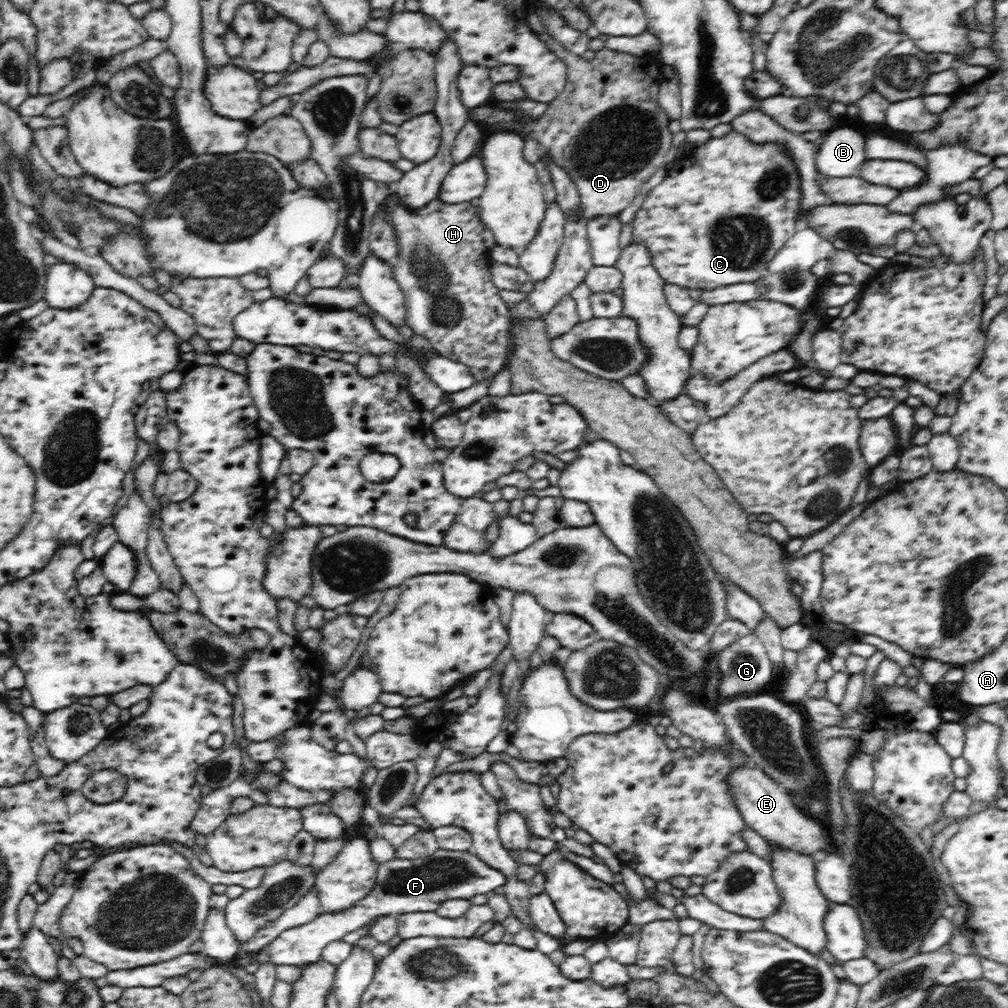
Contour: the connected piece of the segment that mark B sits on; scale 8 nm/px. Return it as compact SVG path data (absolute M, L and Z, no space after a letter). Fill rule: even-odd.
M851 126L834 128L815 152L818 172L825 177L851 177L867 159L864 135Z

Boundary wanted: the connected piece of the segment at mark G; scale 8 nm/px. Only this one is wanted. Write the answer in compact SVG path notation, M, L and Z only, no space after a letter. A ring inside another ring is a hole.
M752 633L734 640L730 646L721 650L717 657L720 671L720 684L717 688L718 699L722 699L722 701L741 695L766 692L766 686L778 674L767 655L764 643Z

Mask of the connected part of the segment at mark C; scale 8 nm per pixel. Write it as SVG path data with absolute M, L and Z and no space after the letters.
M734 130L721 138L711 137L699 147L684 147L684 152L677 156L680 165L670 170L663 181L653 187L644 199L640 209L636 212L632 228L632 241L643 242L650 258L652 266L659 272L662 279L668 284L677 284L682 288L708 290L726 286L730 284L740 284L740 282L758 282L760 279L770 274L767 270L769 260L794 236L796 233L796 220L800 218L800 173L796 169L794 159L784 151L780 143L767 142L758 144L751 141L746 135Z

